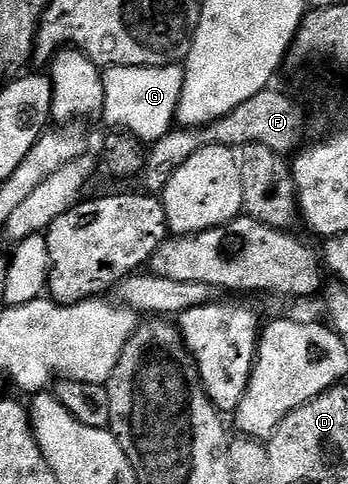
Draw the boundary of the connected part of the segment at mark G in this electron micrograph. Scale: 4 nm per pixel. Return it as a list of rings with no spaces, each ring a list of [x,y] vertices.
[[[182,65],[177,66],[108,66],[102,71],[103,97],[102,117],[107,118],[111,128],[118,128],[128,134],[136,134],[144,144],[150,144],[161,140],[176,125],[175,113],[181,100],[181,88],[183,87]]]

